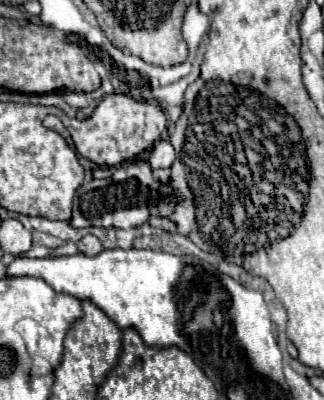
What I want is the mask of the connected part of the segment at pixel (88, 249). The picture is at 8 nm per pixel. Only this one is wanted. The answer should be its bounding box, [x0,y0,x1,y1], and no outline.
[76,234,102,256]

